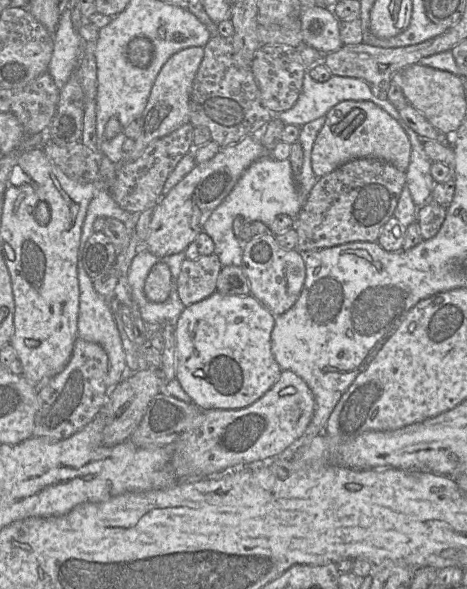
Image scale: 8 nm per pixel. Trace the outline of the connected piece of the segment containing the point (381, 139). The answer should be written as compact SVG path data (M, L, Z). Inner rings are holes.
M343 101L331 108L318 133L311 154L314 174L321 178L342 164L358 158L375 158L392 164L402 172L410 162L411 145L399 123L369 101Z

